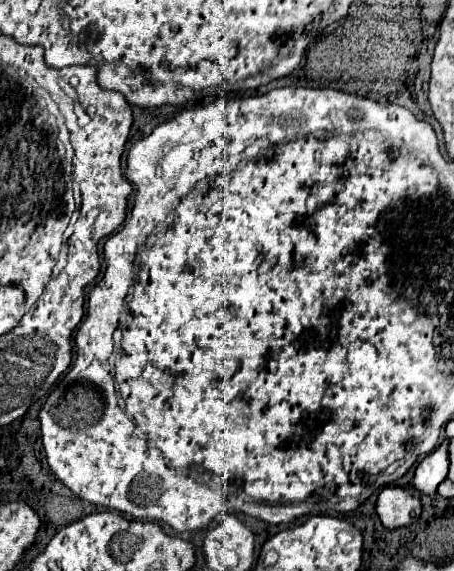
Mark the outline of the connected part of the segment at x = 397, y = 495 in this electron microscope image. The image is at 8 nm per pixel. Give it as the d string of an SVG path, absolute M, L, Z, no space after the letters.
M384 487L376 501L376 515L390 531L414 523L420 511L420 499L402 487Z

